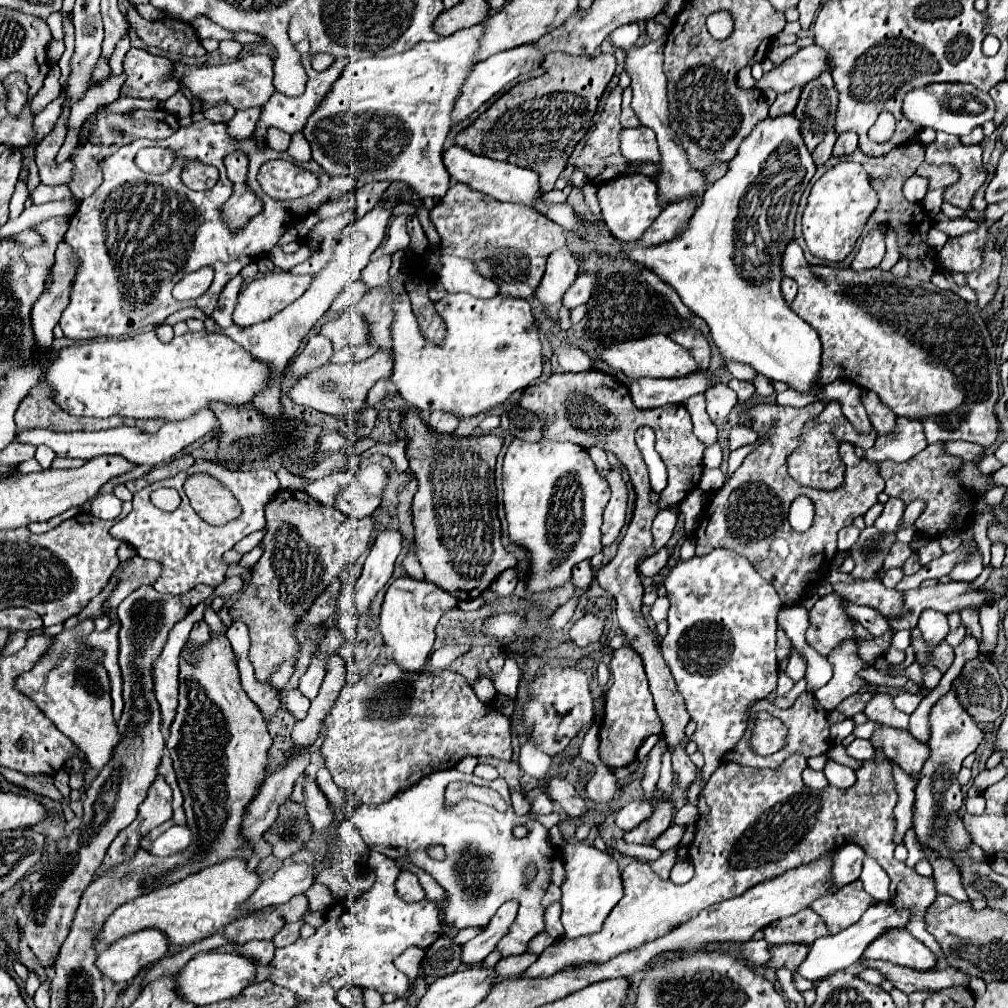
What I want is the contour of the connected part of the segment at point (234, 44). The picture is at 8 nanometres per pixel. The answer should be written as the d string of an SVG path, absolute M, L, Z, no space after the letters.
M225 39L225 41L221 41L221 45L219 45L221 55L225 55L225 57L229 57L229 59L235 59L235 57L241 53L241 49L243 49L243 45L241 45L239 41L233 41L233 39Z

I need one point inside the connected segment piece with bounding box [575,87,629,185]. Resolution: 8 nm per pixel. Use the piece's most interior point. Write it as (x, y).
(601, 159)

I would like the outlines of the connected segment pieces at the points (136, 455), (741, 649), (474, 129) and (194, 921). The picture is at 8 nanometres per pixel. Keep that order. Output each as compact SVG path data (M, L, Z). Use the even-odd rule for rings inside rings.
M201 411L197 419L181 421L181 423L165 423L157 433L149 435L137 427L115 427L107 431L73 431L73 433L55 433L49 429L29 429L21 431L19 439L21 443L29 445L47 445L51 447L59 457L81 457L81 459L93 459L97 455L123 455L125 459L133 463L147 463L147 465L159 465L167 461L169 457L177 455L181 449L191 445L193 441L201 439L205 433L209 433L217 425L213 411Z
M715 549L703 557L679 561L669 571L663 585L667 589L671 609L667 619L669 631L661 641L661 651L675 677L677 689L685 699L687 711L697 723L697 731L691 739L695 741L705 760L701 769L699 795L702 796L705 783L721 763L721 755L733 749L743 737L749 723L749 709L777 689L779 663L775 657L775 615L783 603L777 591L753 569L749 559L731 549Z
M553 53L545 61L545 73L517 83L489 105L469 127L457 133L455 143L463 149L539 173L541 189L551 191L563 173L575 145L591 127L599 99L613 79L617 61L609 53L575 57Z
M233 857L225 859L221 863L215 863L211 867L205 867L187 879L181 879L169 887L155 889L147 895L141 895L129 903L123 903L117 907L105 921L99 941L105 945L117 941L121 935L155 927L161 929L167 935L167 941L171 945L191 945L201 939L207 939L219 931L231 921L235 921L241 913L241 905L247 903L249 895L257 889L261 883L261 877L257 869L249 871L249 865L245 859Z

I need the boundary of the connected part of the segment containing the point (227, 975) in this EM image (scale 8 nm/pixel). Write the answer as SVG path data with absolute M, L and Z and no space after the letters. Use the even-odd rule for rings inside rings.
M209 951L209 953L199 953L197 957L193 957L177 975L177 989L179 993L195 1003L195 1005L209 1005L215 1001L223 1001L223 999L231 999L235 995L239 995L245 987L249 987L257 977L257 961L249 955L241 955L241 953L233 953L233 951Z

